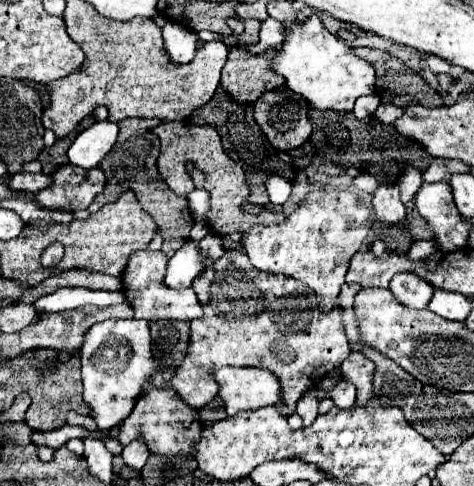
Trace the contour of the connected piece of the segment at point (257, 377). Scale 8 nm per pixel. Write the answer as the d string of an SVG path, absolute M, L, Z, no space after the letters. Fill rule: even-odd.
M222 367L210 371L218 383L218 397L224 401L228 415L244 409L260 409L282 403L282 387L272 371L254 367Z

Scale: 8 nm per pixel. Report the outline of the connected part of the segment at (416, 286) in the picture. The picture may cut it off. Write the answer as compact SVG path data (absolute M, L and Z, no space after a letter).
M402 271L394 275L390 281L390 291L400 303L414 309L424 309L432 299L432 285L420 275L414 275L414 271Z

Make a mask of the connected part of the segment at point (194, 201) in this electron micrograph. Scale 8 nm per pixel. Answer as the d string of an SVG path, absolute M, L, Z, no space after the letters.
M194 189L190 195L188 195L188 201L190 201L190 211L194 215L196 221L202 221L206 223L208 221L208 205L210 205L210 193L206 189Z

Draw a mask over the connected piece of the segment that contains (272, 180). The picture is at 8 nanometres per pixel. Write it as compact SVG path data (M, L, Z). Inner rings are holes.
M268 175L268 181L266 181L265 185L272 205L284 205L286 203L286 199L290 195L290 183L284 177Z

